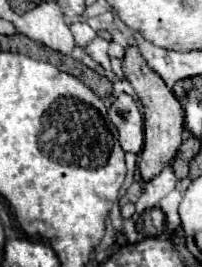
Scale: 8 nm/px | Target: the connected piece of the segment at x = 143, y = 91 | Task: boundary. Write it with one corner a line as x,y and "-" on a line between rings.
126,47
126,55
122,59
122,71
124,77
130,81
130,85
134,87
142,107
144,107
144,147
138,159
138,169
144,181
150,181
152,177
156,177
164,167
166,161
172,159
178,151
178,147
182,145
182,133
184,133
184,111
178,103
178,99
174,97
174,93
166,87
164,79
156,73
150,71
146,59
142,59
142,53
138,47

